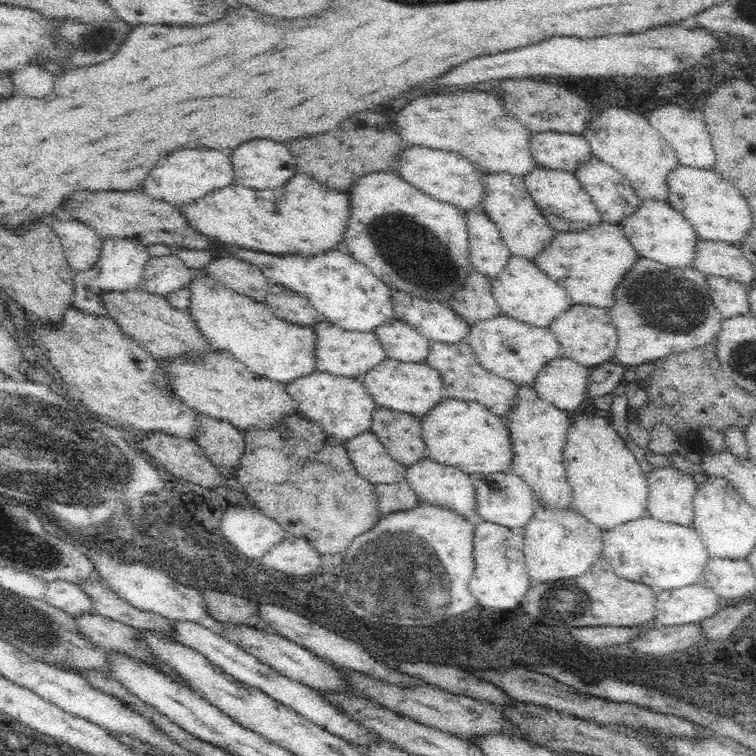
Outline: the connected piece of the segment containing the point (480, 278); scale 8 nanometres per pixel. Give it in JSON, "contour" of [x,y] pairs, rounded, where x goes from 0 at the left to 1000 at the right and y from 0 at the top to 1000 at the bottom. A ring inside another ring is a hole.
{"contour":[[[630,357],[622,362],[614,382],[603,386],[593,406],[620,430],[661,419],[664,414],[652,389],[649,370]]]}

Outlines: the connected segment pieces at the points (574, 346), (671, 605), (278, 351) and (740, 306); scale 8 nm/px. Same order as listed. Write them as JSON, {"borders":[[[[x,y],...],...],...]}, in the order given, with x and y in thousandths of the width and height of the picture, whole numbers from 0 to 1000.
{"borders":[[[[761,403],[755,410],[735,421],[728,429],[726,435],[734,442],[742,456],[739,466],[742,474],[751,474],[779,487],[810,478],[819,455],[819,443],[810,427],[810,419],[799,407]]],[[[931,771],[868,786],[866,823],[878,828],[925,824],[952,807],[950,792]]],[[[271,361],[258,369],[249,384],[255,390],[253,396],[255,402],[249,413],[262,434],[265,434],[265,438],[267,438],[267,443],[275,448],[276,458],[282,464],[302,466],[312,476],[321,479],[325,487],[337,496],[348,497],[377,509],[394,503],[394,500],[405,500],[405,497],[410,497],[410,495],[415,495],[419,491],[419,446],[418,440],[415,440],[414,430],[399,431],[366,421],[349,399],[340,399],[328,394],[328,392],[319,392],[299,378],[286,374],[286,370],[275,366]]],[[[937,364],[934,372],[939,396],[956,422],[993,415],[992,380],[943,364]]]]}

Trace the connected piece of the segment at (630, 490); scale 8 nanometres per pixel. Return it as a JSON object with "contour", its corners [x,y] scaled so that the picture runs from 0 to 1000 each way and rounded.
{"contour":[[[754,548],[754,569],[751,587],[746,593],[746,618],[749,618],[751,638],[757,644],[755,672],[765,680],[788,693],[796,704],[807,704],[823,693],[857,683],[857,634],[849,624],[844,610],[828,591],[828,586],[816,575],[812,565],[799,553],[791,550],[765,550]]]}

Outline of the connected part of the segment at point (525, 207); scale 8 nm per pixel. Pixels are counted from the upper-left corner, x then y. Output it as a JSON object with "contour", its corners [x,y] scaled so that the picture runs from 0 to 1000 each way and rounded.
{"contour":[[[671,228],[661,230],[638,230],[640,239],[640,265],[638,274],[640,280],[656,295],[664,316],[672,324],[679,339],[687,339],[696,344],[709,344],[709,339],[728,328],[730,315],[735,308],[730,298],[722,292],[714,274],[704,263],[698,247],[693,243],[693,237],[687,233],[677,233]]]}

